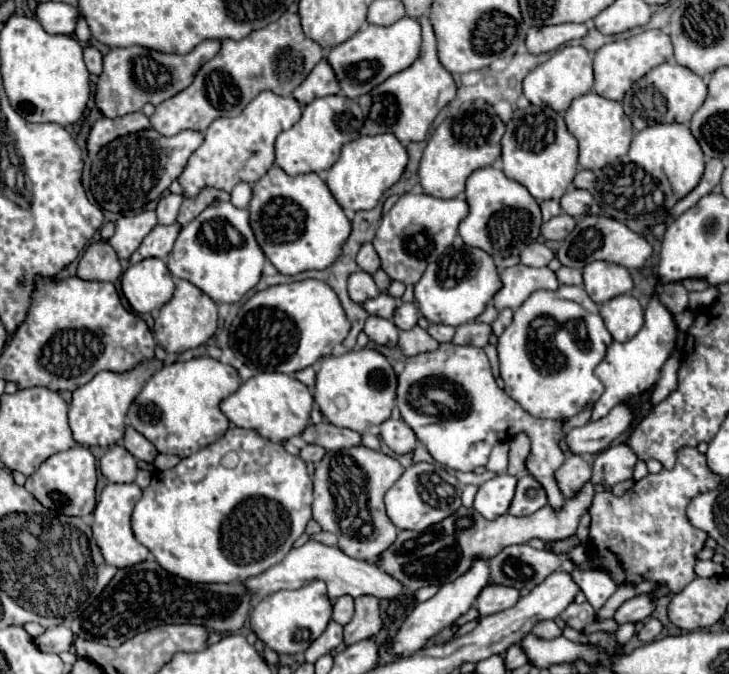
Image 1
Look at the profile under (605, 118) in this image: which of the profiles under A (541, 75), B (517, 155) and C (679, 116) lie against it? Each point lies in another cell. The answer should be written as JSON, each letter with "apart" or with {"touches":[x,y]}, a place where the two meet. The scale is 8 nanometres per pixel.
{"A":{"touches":[576,98]},"B":{"touches":[573,136]},"C":{"touches":[628,116]}}

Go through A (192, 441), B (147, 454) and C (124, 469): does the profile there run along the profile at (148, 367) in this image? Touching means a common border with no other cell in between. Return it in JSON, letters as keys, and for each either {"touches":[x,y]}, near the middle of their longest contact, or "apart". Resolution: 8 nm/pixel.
{"A":{"touches":[140,390]},"B":{"touches":[123,433]},"C":{"touches":[112,445]}}

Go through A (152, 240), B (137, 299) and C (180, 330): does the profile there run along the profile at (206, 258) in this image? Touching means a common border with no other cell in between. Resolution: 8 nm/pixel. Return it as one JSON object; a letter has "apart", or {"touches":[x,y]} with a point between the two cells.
{"A":{"touches":[174,242]},"B":{"touches":[168,268]},"C":{"touches":[197,288]}}

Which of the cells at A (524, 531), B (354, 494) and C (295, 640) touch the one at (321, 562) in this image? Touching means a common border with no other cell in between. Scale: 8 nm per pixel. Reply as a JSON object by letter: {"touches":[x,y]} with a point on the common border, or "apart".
{"A":{"touches":[395,579]},"B":{"touches":[352,556]},"C":{"touches":[299,587]}}

